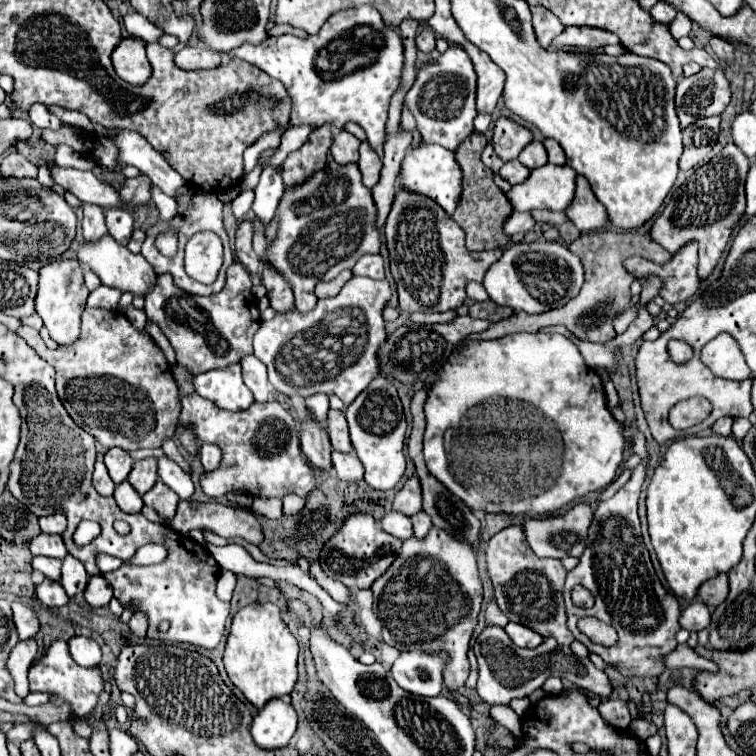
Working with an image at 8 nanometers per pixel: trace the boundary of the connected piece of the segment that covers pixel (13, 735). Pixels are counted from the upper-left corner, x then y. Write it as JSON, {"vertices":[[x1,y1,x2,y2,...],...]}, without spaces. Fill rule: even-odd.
{"vertices":[[29,722,27,724,16,725,6,733,7,740,18,740,24,741,28,739,32,739,32,730,35,726,42,726,42,724,38,722]]}

